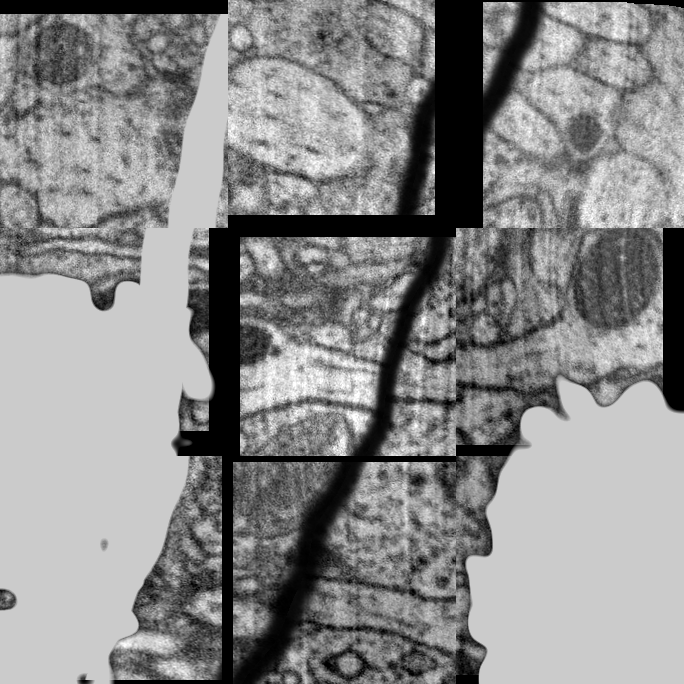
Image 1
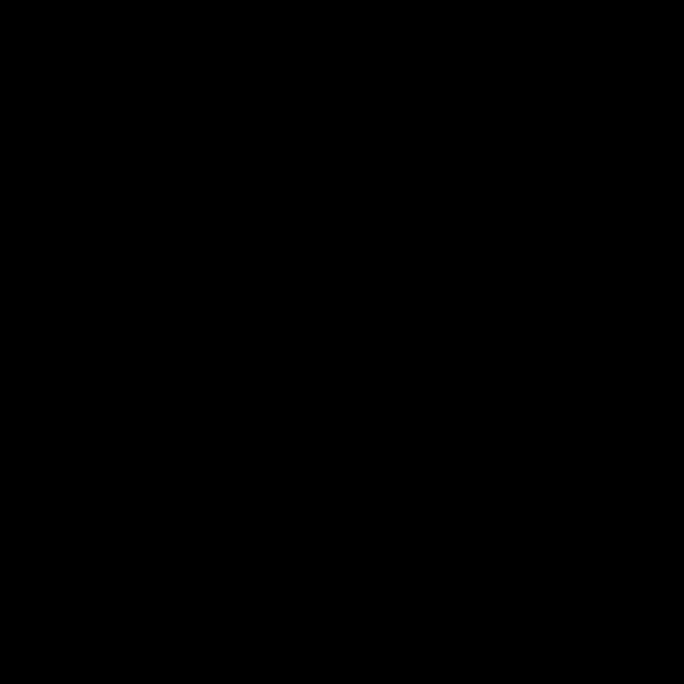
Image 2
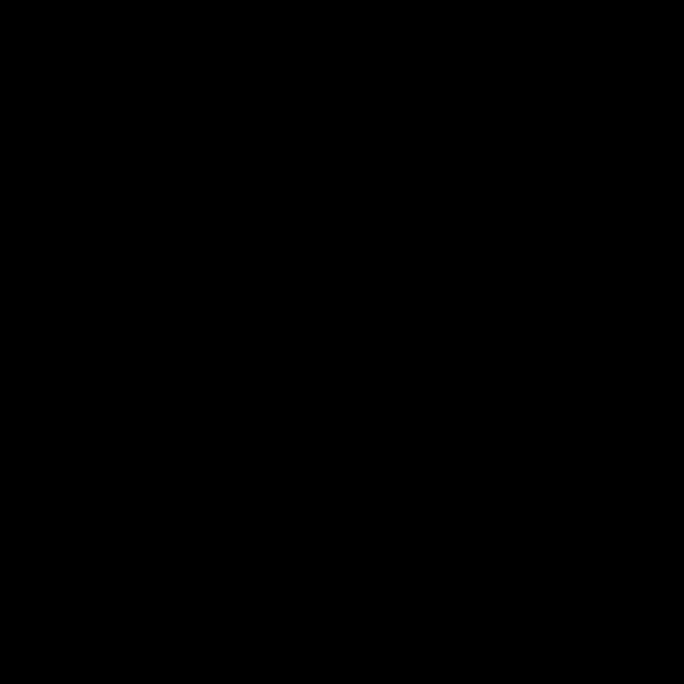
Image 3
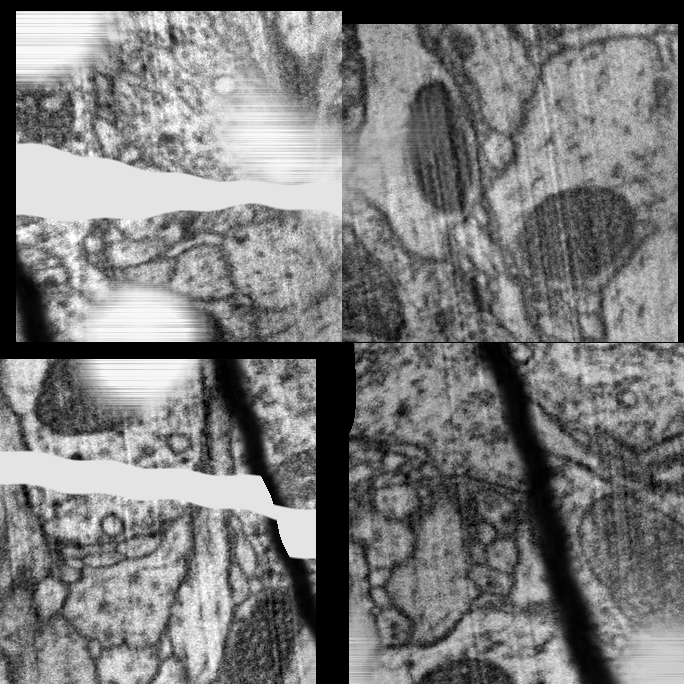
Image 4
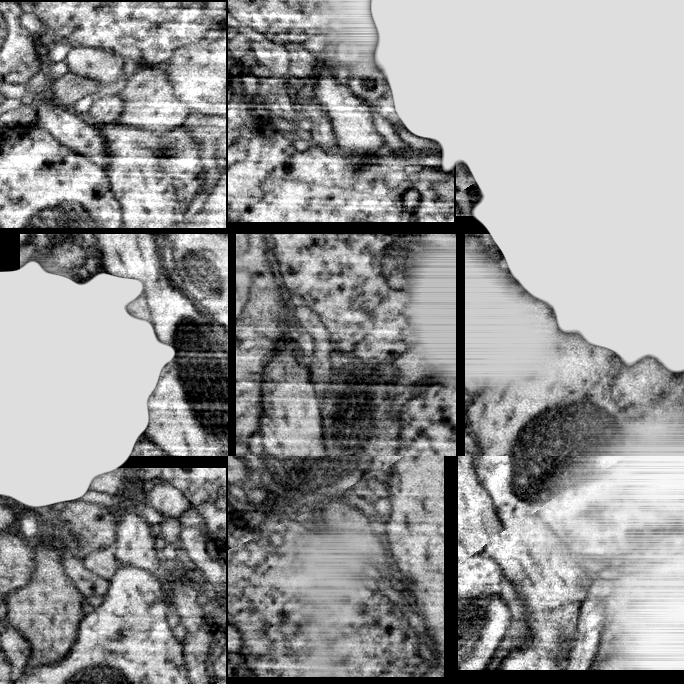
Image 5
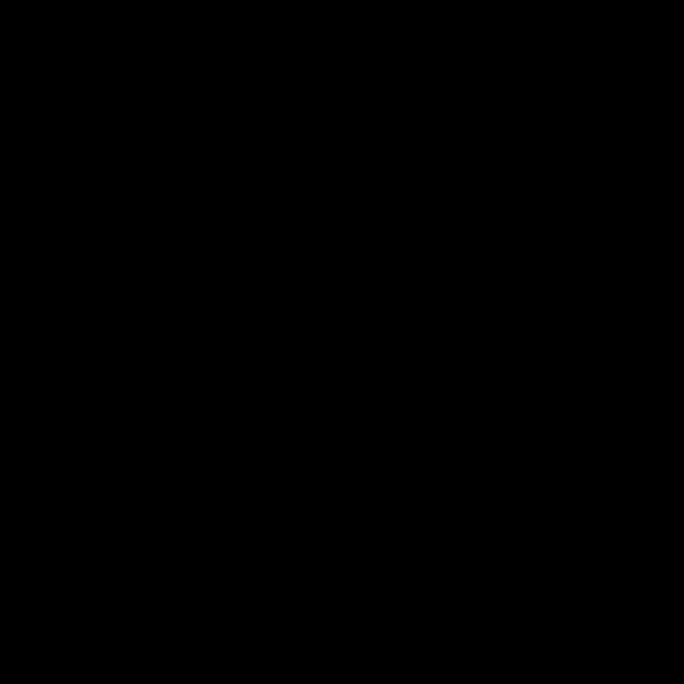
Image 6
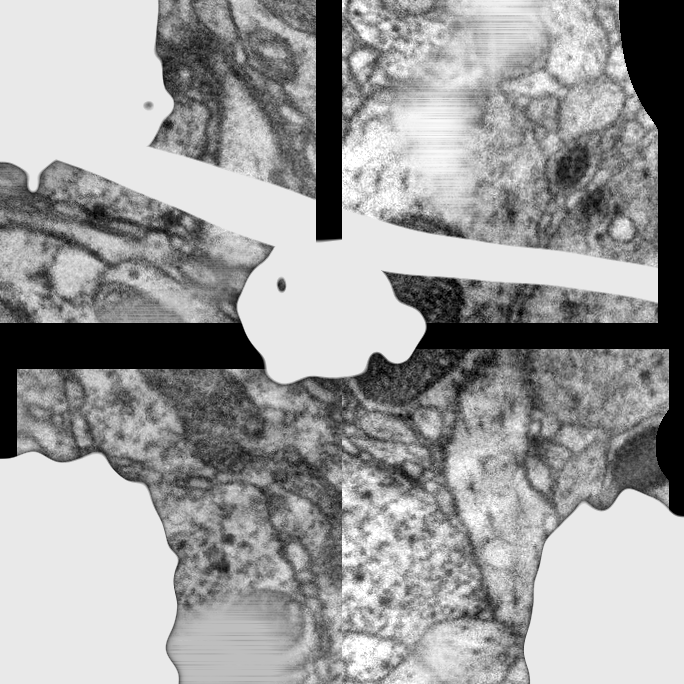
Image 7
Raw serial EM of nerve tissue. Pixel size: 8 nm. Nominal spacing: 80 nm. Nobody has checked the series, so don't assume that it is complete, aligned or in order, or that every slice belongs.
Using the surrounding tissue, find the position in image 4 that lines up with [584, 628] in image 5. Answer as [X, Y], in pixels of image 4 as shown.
[39, 612]

